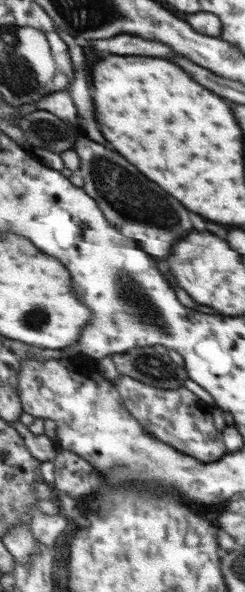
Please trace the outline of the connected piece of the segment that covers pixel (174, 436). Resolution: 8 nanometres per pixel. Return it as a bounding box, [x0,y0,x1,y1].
[115,375,226,462]

